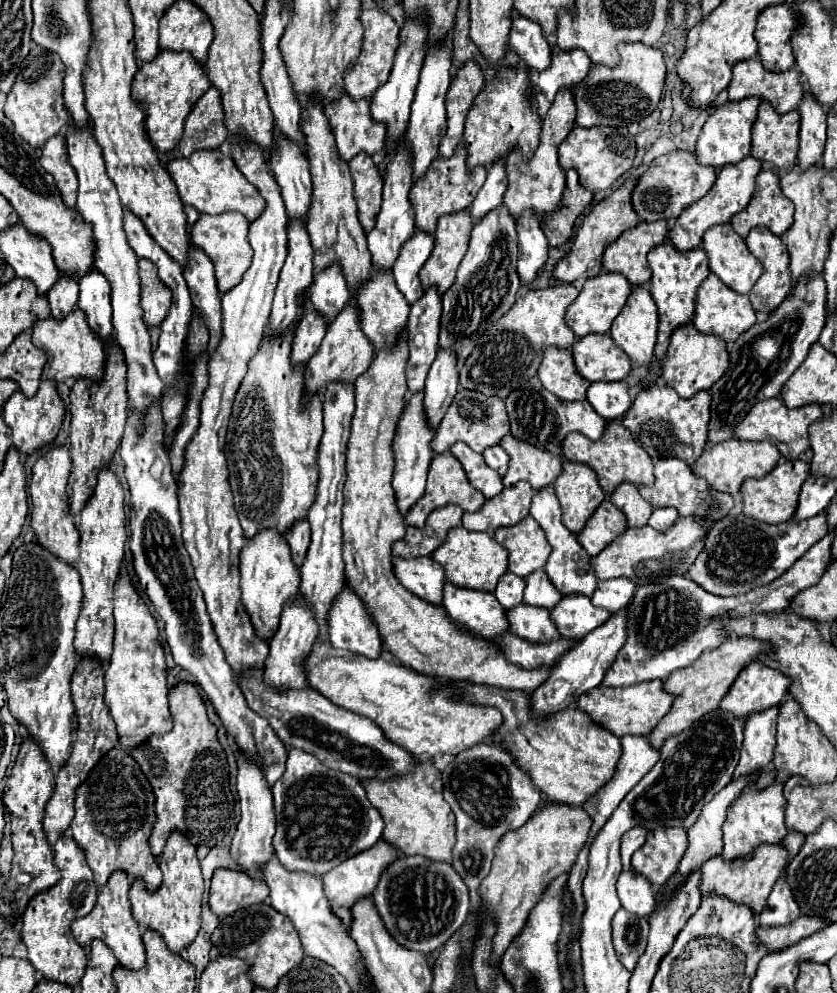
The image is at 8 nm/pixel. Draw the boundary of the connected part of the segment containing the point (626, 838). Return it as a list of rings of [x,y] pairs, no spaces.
[[[634,827],[622,835],[622,845],[620,845],[620,857],[622,857],[622,867],[630,869],[630,857],[636,849],[642,847],[646,841],[646,829],[644,827]]]

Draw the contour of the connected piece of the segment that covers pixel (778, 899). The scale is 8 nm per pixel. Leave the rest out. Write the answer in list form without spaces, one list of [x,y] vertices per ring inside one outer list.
[[[784,875],[774,885],[766,909],[758,915],[758,921],[762,927],[778,927],[778,925],[790,925],[790,921],[796,921],[800,915],[798,905],[790,893],[790,887],[784,883]]]

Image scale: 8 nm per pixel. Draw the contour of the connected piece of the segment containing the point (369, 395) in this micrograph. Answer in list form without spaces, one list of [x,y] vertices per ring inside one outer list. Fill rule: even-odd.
[[[406,331],[402,333],[394,349],[380,351],[370,369],[358,377],[354,383],[356,411],[352,419],[352,433],[346,451],[346,471],[348,479],[344,485],[344,507],[342,507],[342,557],[346,585],[362,597],[366,611],[370,611],[372,621],[378,625],[384,649],[404,667],[418,671],[422,675],[454,681],[482,683],[498,689],[518,689],[532,693],[542,685],[552,669],[518,669],[510,665],[494,645],[486,639],[478,639],[462,633],[448,617],[442,605],[430,605],[418,595],[410,593],[394,577],[390,547],[398,537],[404,537],[404,517],[396,509],[392,491],[392,439],[396,435],[398,417],[404,407],[406,397],[406,367],[408,345]]]

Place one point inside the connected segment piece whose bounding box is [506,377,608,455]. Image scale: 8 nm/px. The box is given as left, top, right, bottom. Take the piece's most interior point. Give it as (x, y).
(537, 417)

